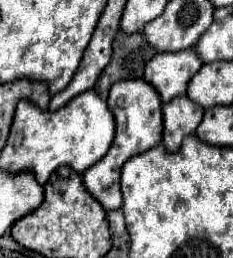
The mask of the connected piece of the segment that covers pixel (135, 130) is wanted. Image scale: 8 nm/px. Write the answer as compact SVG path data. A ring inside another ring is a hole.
M143 78L115 82L115 86L111 86L107 102L109 102L109 106L111 106L111 110L115 114L115 122L117 122L115 140L113 140L109 152L99 162L95 162L95 166L85 170L83 182L85 182L87 190L109 212L109 210L121 208L121 200L123 200L121 198L121 188L119 188L121 166L131 156L147 152L149 148L157 146L161 142L161 138L163 138L163 112L161 112L163 102L161 102L161 96L157 94L157 90L153 90L153 86L147 84L147 80L143 80Z

